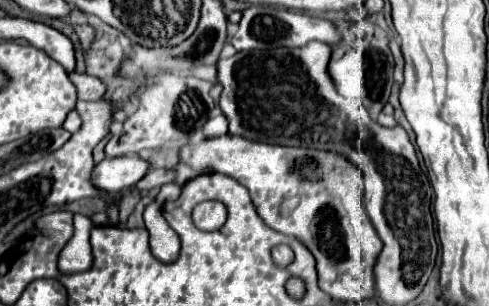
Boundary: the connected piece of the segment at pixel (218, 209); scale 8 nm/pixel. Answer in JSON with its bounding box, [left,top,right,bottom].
[192,201,226,231]

